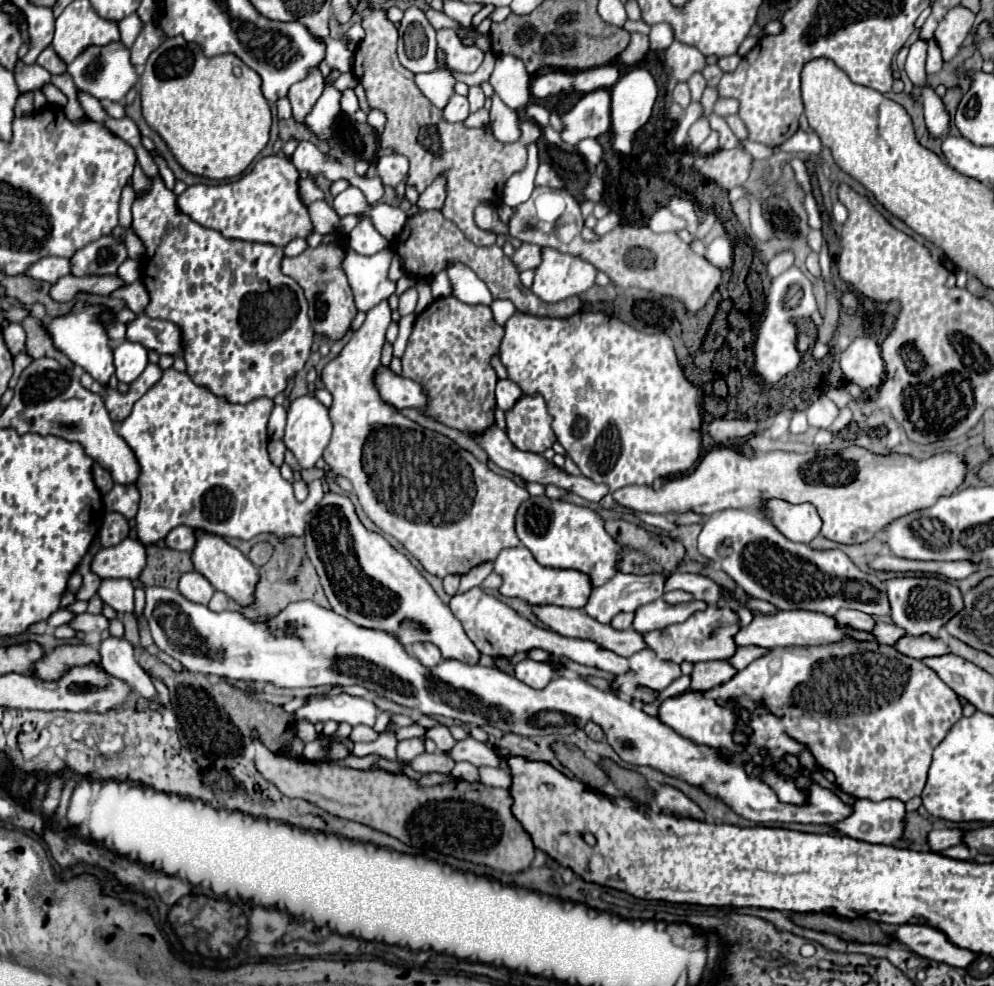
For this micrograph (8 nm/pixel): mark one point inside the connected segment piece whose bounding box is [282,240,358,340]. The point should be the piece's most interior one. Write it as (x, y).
(319, 272)

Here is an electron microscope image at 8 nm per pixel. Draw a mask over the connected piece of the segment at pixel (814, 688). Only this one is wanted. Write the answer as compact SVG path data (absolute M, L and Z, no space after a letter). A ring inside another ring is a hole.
M844 640L844 642L836 642L836 644L828 644L828 646L786 646L786 648L772 648L768 656L754 660L748 668L740 670L728 684L722 684L718 688L712 688L708 692L704 692L708 698L736 698L736 706L738 708L754 708L758 704L764 704L770 712L774 712L776 716L790 716L792 724L796 726L796 732L790 732L790 736L794 736L798 742L806 744L810 748L810 752L814 754L816 762L820 768L832 770L836 776L836 782L840 786L840 790L848 792L854 798L870 798L874 802L884 800L884 798L898 798L902 802L908 802L914 796L920 796L924 786L926 786L926 776L928 776L928 766L932 764L932 750L946 738L948 730L962 718L962 704L960 698L954 690L950 690L934 670L930 670L928 666L924 666L924 662L908 658L900 652L896 652L892 646L884 646L878 642L856 642L856 640Z

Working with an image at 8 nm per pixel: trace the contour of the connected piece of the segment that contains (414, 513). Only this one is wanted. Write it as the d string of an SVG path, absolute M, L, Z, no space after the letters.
M388 300L368 310L360 330L356 330L342 352L322 368L322 384L334 398L330 406L334 432L322 458L334 474L352 482L354 494L358 496L366 516L380 526L382 532L394 536L430 574L438 578L448 574L466 574L472 568L494 560L502 548L514 548L520 544L514 532L514 514L528 498L528 492L508 476L488 470L486 464L476 460L450 438L426 430L404 414L398 414L392 404L380 398L376 370L380 368L384 334L392 322L390 314Z

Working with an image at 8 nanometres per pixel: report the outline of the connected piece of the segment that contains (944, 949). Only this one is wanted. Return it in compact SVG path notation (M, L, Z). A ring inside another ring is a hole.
M904 924L894 934L894 940L908 946L922 958L942 962L954 968L968 968L978 958L978 954L948 942L948 936L932 926Z

